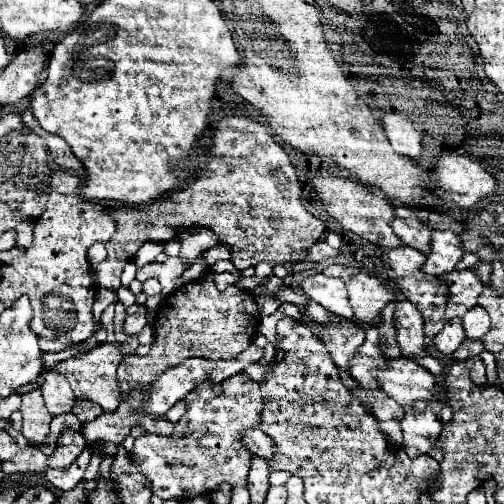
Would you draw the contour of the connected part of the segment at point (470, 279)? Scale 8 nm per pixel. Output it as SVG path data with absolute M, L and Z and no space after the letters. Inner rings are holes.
M451 271L439 277L447 281L451 289L451 301L447 301L447 319L463 317L469 309L477 305L477 297L483 291L483 283L475 277L475 273L467 271Z

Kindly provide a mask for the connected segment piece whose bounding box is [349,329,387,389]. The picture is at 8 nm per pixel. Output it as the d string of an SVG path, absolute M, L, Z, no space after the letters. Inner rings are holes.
M367 329L365 331L365 343L359 347L359 353L355 353L355 359L351 359L349 365L349 375L363 387L367 389L375 389L377 379L375 373L385 369L387 359L383 357L381 349L377 347L377 339L375 339L375 329Z

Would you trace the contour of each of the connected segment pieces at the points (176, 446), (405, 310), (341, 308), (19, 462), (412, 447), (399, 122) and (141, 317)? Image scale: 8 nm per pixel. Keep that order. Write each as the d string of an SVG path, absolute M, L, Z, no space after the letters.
M233 375L223 383L209 383L197 385L185 399L185 415L177 421L171 435L143 435L135 439L133 461L139 467L141 475L149 479L153 495L159 499L191 499L199 495L211 493L219 483L229 483L231 487L247 485L247 473L253 455L241 445L239 435L247 427L261 425L261 387L253 379L245 379L243 375Z
M397 299L395 301L395 333L397 333L397 343L403 351L403 355L415 355L415 357L425 357L427 351L423 347L423 317L411 305L407 299Z
M313 275L313 277L305 279L303 291L309 295L309 299L317 301L327 311L346 319L353 319L354 313L347 301L347 287L341 279Z
M27 447L25 451L15 453L15 457L1 461L3 473L13 475L13 473L29 473L29 471L39 471L43 473L47 469L47 455L39 447Z
M413 405L403 407L403 421L399 425L403 431L403 449L411 459L429 453L443 429L443 423L431 409L417 411Z
M385 113L381 115L383 131L387 133L389 143L399 155L419 159L423 153L423 133L411 123L409 117L399 113Z
M139 307L137 313L127 315L127 319L125 319L125 333L137 335L145 325L147 325L147 309Z

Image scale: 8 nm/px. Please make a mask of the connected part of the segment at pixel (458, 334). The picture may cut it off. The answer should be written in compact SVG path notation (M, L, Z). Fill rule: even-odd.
M455 319L455 321L449 321L443 331L435 337L435 347L437 351L445 353L445 355L451 355L465 339L465 331L461 327L461 321Z

